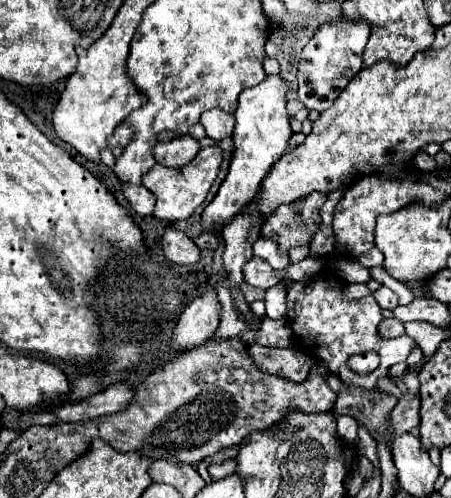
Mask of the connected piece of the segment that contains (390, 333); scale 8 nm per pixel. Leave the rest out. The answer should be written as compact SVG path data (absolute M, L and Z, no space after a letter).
M396 317L382 319L382 323L378 325L378 333L380 333L380 337L386 337L386 339L390 339L390 337L402 337L404 335L404 323L398 321Z

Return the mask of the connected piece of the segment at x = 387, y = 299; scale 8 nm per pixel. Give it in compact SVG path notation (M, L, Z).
M380 287L378 291L374 291L374 299L378 301L378 305L382 309L396 309L398 307L398 297L388 287Z

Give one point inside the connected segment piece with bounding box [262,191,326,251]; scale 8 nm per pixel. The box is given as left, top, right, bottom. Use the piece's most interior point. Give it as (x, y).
(291, 225)

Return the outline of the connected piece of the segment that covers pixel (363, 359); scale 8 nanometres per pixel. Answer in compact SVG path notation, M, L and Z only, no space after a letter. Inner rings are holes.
M374 352L354 355L348 360L347 365L352 371L360 375L366 375L378 367L379 356Z

